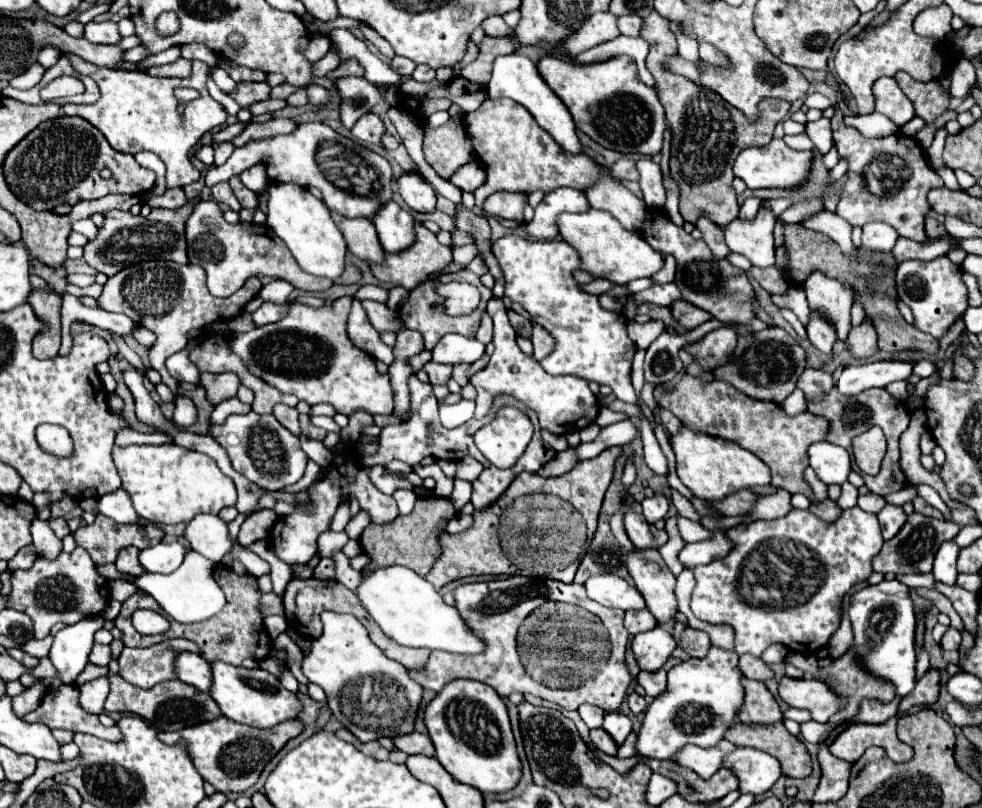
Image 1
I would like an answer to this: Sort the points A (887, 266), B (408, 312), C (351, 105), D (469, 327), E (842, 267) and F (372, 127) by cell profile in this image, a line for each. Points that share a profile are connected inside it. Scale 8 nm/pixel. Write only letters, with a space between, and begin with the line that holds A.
A E
B D
C
F

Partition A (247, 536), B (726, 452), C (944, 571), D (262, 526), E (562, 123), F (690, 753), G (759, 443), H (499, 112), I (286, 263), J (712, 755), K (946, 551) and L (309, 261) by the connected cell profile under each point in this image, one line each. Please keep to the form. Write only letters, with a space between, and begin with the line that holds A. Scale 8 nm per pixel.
A D
B
C K
E
F J
G
H
I
L

